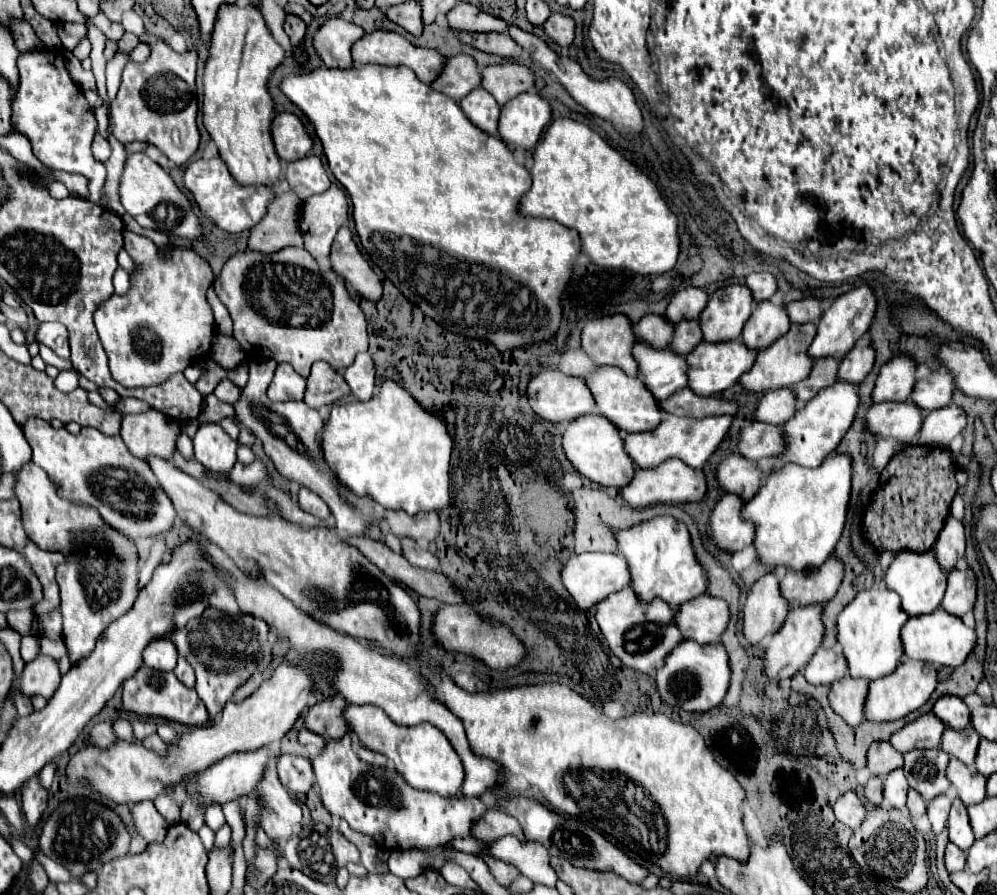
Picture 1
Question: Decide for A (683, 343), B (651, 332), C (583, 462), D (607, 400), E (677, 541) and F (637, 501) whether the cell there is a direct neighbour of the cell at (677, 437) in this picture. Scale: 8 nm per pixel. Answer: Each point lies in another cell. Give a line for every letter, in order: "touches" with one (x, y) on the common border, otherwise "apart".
A: apart
B: apart
C: touches (627, 452)
D: touches (647, 430)
E: apart
F: touches (669, 458)

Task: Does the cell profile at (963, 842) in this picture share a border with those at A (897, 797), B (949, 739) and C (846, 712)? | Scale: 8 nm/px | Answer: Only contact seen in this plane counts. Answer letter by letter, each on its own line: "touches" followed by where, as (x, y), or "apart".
A: apart
B: apart
C: apart

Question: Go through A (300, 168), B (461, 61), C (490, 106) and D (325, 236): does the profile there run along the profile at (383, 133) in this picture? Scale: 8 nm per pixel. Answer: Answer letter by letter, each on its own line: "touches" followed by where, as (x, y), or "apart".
A: touches (329, 173)
B: touches (444, 94)
C: touches (473, 123)
D: touches (340, 186)

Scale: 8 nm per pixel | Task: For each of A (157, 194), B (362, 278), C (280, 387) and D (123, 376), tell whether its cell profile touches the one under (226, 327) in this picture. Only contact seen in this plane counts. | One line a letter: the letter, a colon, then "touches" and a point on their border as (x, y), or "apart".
A: apart
B: apart
C: apart
D: touches (210, 306)

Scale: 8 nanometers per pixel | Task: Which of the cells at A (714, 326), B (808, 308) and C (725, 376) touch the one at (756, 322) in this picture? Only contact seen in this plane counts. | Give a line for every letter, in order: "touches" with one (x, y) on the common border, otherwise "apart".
A: touches (746, 319)
B: touches (787, 313)
C: touches (747, 346)

